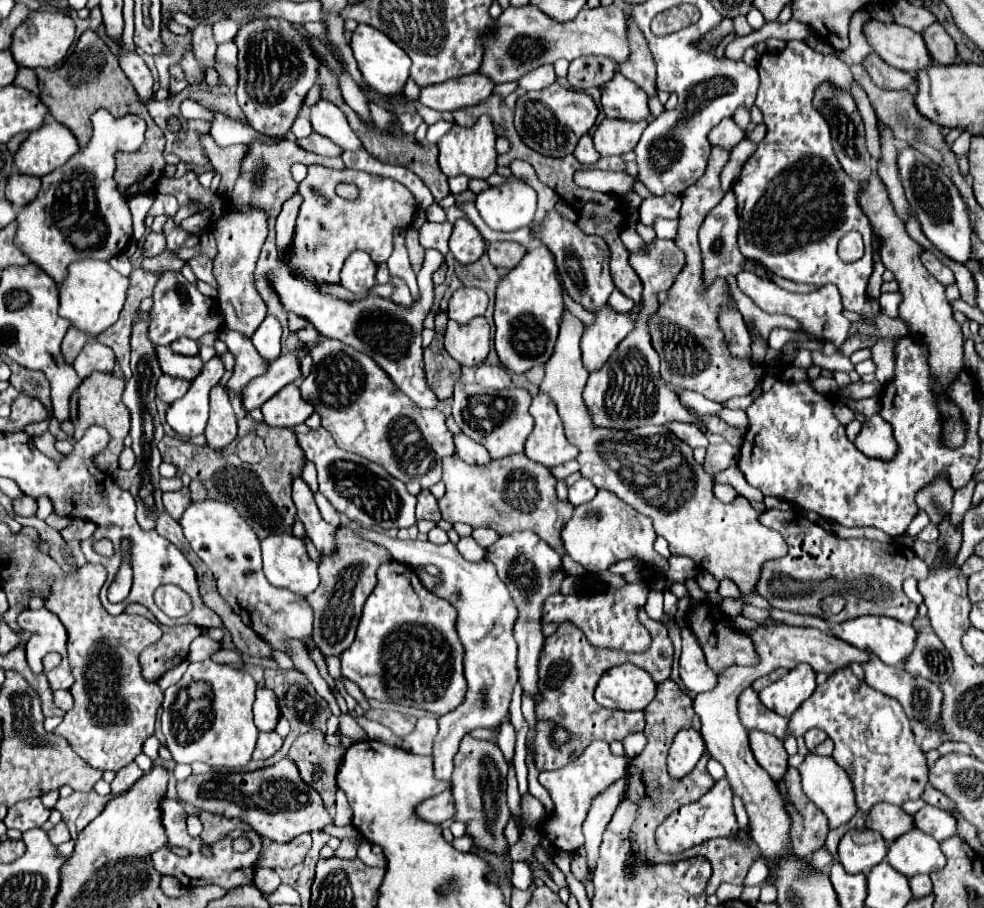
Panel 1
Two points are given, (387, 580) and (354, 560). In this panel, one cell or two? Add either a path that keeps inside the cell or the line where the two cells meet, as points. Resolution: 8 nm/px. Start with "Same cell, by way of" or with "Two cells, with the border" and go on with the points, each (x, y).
Two cells, with the border (348, 650), (348, 647), (352, 645), (356, 638), (358, 623), (362, 616), (365, 600), (368, 599), (374, 587), (376, 587), (378, 567), (393, 560)

